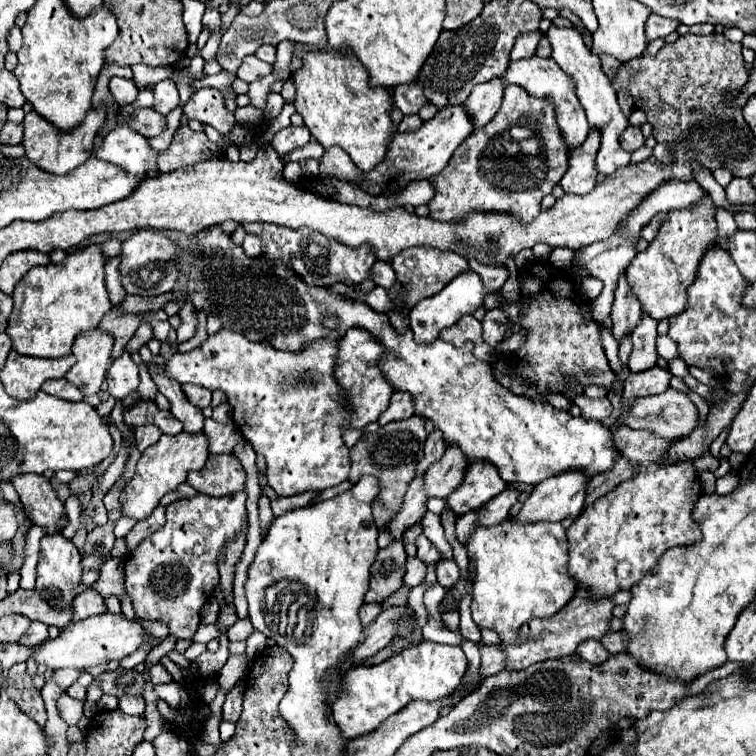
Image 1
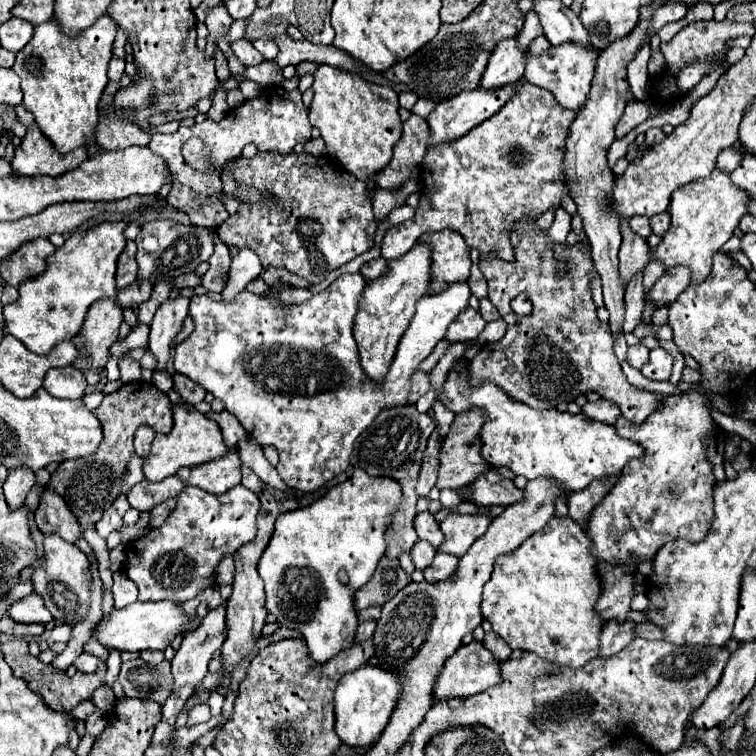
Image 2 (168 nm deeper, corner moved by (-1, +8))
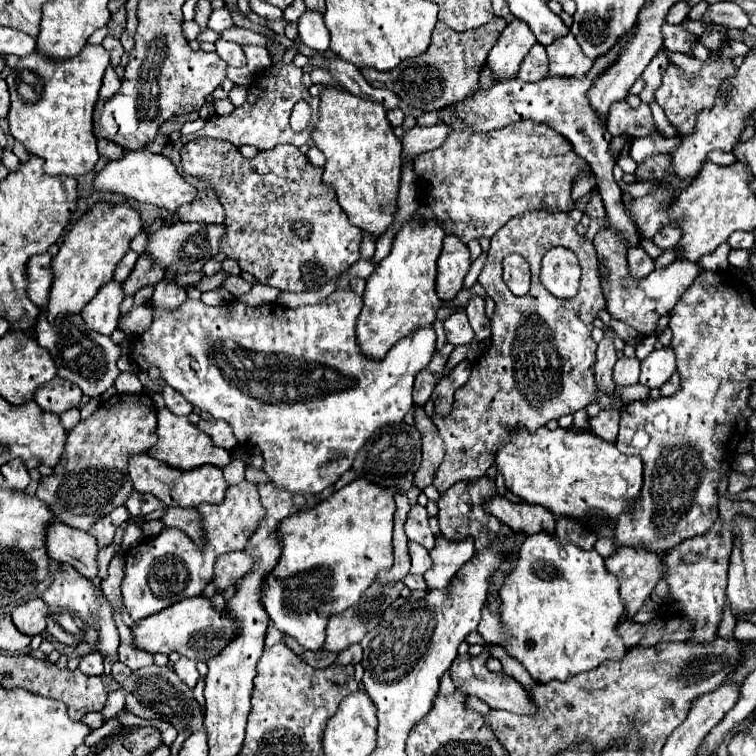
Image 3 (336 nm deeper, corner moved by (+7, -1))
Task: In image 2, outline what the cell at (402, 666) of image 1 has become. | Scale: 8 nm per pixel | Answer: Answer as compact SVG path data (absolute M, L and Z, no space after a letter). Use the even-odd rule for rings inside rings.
M362 666L356 672L348 672L336 688L336 734L344 746L372 746L386 728L400 692L400 678L380 666Z

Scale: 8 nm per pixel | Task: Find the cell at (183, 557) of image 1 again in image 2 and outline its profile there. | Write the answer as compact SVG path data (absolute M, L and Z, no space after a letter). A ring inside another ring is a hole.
M242 484L234 486L232 490L212 496L202 488L184 486L184 490L176 498L176 510L168 516L168 520L160 528L150 528L142 538L126 544L126 576L138 586L140 602L160 602L160 600L176 600L186 602L204 592L206 588L214 586L214 572L218 562L224 554L234 554L242 544L250 542L256 536L256 516L260 512L260 498L244 488Z

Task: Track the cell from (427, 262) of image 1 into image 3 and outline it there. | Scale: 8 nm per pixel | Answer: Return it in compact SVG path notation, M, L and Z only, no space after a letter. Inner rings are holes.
M454 235L444 237L444 247L438 257L436 293L442 301L450 301L462 289L462 281L470 269L468 247Z

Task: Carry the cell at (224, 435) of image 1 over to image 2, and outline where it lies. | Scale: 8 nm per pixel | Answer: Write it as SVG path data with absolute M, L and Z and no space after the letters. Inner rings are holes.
M226 410L220 412L220 414L208 412L206 416L208 416L210 420L214 420L214 422L220 426L220 430L222 430L222 434L224 434L224 442L226 442L230 448L234 448L234 446L238 444L238 440L246 436L244 428L238 424L236 416L232 416L230 412L226 412Z

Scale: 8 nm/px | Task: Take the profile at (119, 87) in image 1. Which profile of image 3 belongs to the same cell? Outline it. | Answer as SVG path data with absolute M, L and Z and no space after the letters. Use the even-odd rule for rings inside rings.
M106 37L102 45L104 45L104 47L108 49L108 53L110 53L110 65L112 65L112 67L118 67L120 57L124 55L124 49L122 49L120 41L118 41L118 39L114 39L114 37Z

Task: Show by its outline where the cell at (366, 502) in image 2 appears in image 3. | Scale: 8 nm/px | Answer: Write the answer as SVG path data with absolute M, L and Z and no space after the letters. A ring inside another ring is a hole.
M354 479L326 501L280 523L276 539L282 545L276 567L264 577L262 605L270 621L292 635L304 649L320 651L330 615L352 607L370 587L380 569L392 567L394 489Z

